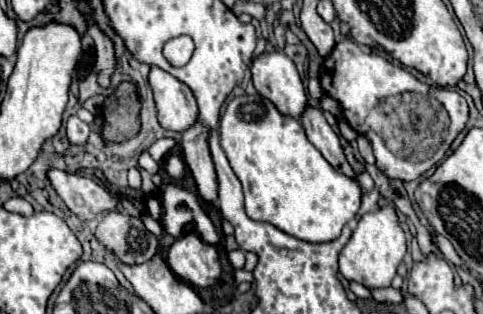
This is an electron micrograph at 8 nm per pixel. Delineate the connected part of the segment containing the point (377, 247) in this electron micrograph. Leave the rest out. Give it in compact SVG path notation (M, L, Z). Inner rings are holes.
M379 206L373 212L367 212L359 218L357 228L353 230L349 242L341 250L339 256L339 272L345 280L359 282L367 288L381 288L389 286L399 262L405 256L405 232L399 226L397 212L393 206Z

